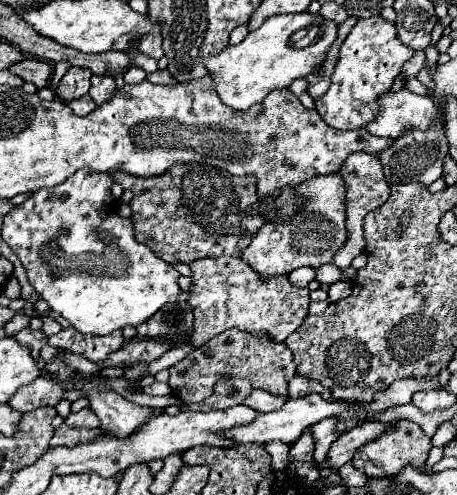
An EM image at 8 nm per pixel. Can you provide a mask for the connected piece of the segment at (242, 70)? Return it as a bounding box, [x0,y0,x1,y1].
[203,11,337,111]

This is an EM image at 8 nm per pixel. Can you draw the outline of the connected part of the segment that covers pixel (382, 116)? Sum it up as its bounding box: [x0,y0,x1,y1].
[365,87,439,137]

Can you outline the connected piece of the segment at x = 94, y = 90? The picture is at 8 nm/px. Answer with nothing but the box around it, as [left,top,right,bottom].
[89,75,115,105]

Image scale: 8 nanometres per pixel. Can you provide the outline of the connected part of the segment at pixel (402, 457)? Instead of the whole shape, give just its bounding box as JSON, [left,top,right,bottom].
[353,419,431,477]

